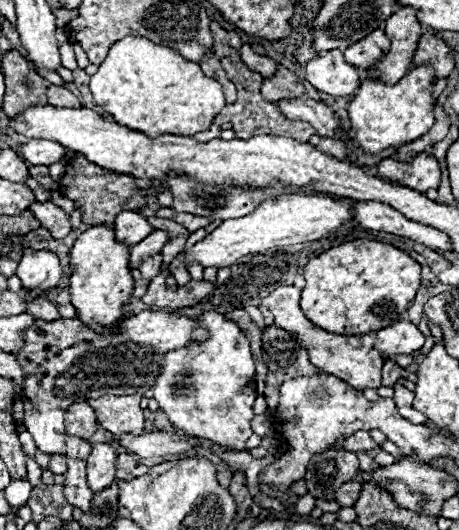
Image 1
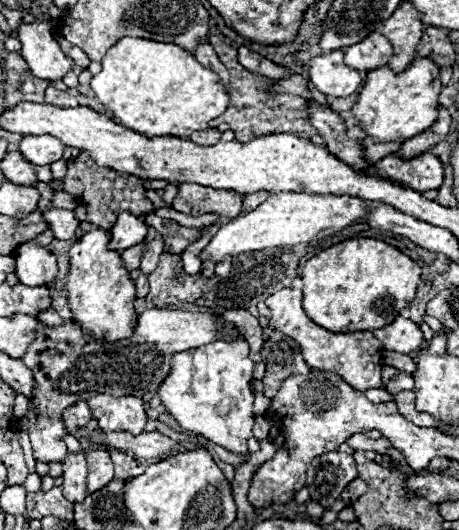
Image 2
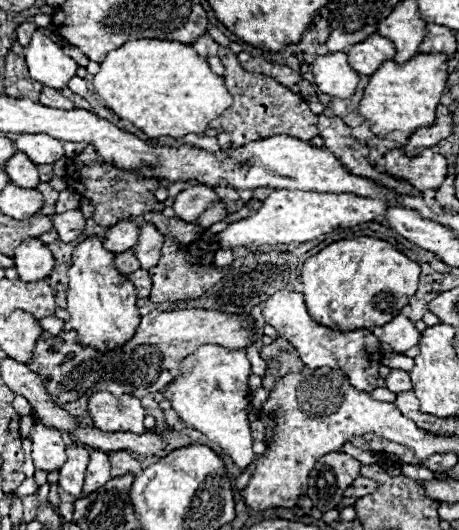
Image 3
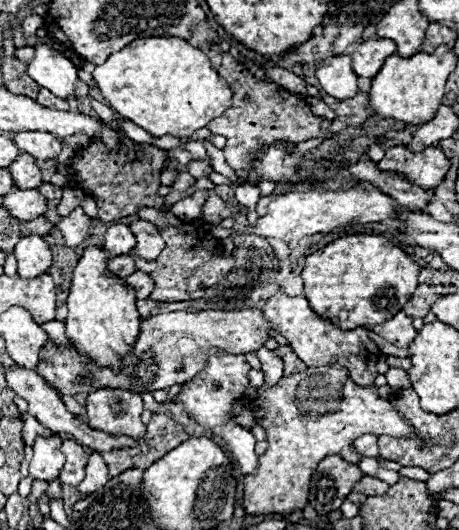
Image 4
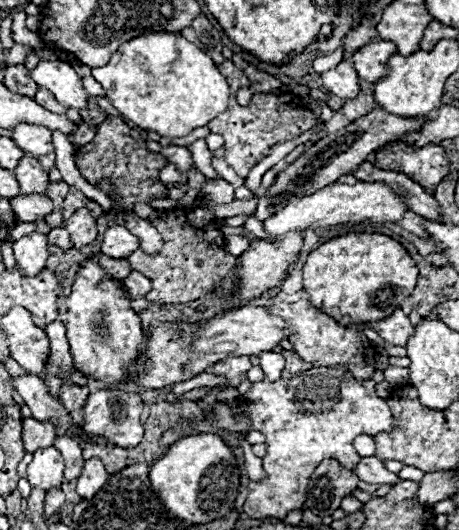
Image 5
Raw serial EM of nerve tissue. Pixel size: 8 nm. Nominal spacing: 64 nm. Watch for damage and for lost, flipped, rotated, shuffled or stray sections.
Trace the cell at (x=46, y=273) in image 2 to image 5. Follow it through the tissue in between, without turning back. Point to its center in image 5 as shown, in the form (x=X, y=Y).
(x=32, y=254)

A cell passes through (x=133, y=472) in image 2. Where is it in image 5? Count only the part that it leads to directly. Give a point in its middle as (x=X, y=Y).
(x=115, y=458)

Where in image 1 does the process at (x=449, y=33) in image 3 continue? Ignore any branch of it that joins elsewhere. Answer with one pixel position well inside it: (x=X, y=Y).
(x=432, y=52)

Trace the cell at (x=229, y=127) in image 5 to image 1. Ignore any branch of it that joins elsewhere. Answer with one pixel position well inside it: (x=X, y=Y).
(x=252, y=115)

